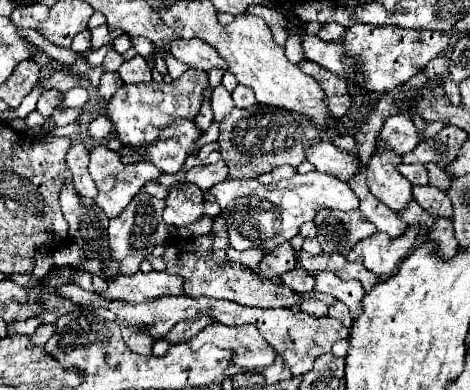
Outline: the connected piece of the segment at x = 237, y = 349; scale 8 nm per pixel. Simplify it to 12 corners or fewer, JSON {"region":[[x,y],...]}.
{"region":[[213,323],[189,339],[231,353],[243,369],[271,365],[275,349],[255,325]]}

